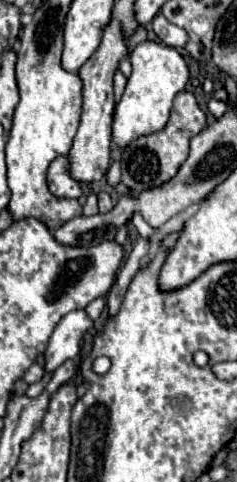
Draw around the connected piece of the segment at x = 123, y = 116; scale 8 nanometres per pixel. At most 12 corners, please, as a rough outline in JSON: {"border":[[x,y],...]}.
{"border":[[145,40],[111,120],[129,146],[163,130],[189,82],[171,46]]}

